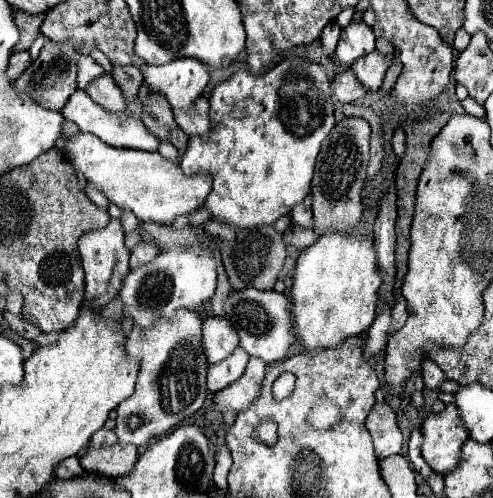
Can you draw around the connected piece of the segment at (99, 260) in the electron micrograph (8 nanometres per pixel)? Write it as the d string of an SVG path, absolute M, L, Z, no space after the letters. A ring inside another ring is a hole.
M111 218L105 228L85 232L79 238L79 254L85 270L85 300L95 310L99 310L119 294L121 284L129 272L129 250L123 242L123 228L119 220Z

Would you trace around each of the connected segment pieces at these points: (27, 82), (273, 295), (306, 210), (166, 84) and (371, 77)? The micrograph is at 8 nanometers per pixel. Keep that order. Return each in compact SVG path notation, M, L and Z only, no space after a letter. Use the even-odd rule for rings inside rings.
M45 42L39 52L39 58L29 64L29 68L21 74L19 80L13 82L13 88L21 94L27 94L33 102L49 108L49 110L63 110L69 96L77 90L77 54L73 42Z
M247 288L245 292L231 292L225 302L225 318L237 328L241 336L241 348L265 364L281 362L287 358L291 346L297 342L293 332L293 314L289 300L279 292L257 292Z
M311 196L307 200L303 200L299 206L295 206L291 210L291 220L293 224L301 226L301 228L311 228L313 230L313 216L311 216Z
M195 58L173 60L161 68L143 66L141 72L149 88L161 90L173 108L187 108L193 104L193 100L203 94L209 82L207 66Z
M375 50L369 52L367 56L361 56L357 62L353 62L351 70L357 74L357 80L363 86L367 86L369 90L379 90L389 66L391 66L391 58L381 56L381 52Z

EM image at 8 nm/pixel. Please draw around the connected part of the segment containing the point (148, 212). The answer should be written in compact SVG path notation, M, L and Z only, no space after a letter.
M77 134L69 138L65 148L69 160L75 168L95 184L115 206L131 210L141 222L157 224L175 224L179 218L189 218L189 214L203 208L211 182L209 174L185 176L179 162L163 158L159 152L137 152L125 148L109 148L93 134Z

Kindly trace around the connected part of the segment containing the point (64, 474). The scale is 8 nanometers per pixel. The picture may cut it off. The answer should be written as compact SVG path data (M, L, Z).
M71 456L69 460L63 460L55 468L55 478L59 478L59 480L71 480L71 478L81 476L81 474L83 474L83 468L81 468L77 456Z

